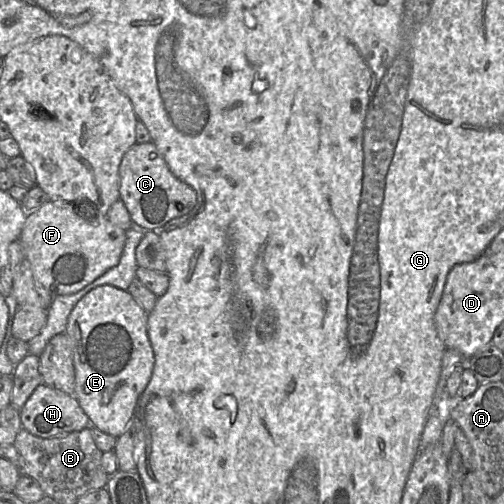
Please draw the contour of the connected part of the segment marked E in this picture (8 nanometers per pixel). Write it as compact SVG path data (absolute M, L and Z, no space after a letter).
M100 285L84 295L72 309L65 333L73 352L75 388L73 395L88 416L90 425L115 436L121 436L136 416L137 405L154 368L154 352L148 337L148 313L128 290Z

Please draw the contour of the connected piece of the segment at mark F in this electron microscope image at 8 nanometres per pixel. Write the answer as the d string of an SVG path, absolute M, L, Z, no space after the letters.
M48 201L38 209L28 212L26 216L26 221L20 235L20 242L23 246L25 256L27 258L30 269L33 273L35 280L47 289L53 296L56 295L69 295L80 291L82 288L92 283L95 279L103 275L110 268L114 267L119 263L122 251L124 249L126 241L126 231L120 227L111 223L107 217L95 216L96 213L84 213L84 211L79 211L74 205L78 203L70 204L67 201Z

